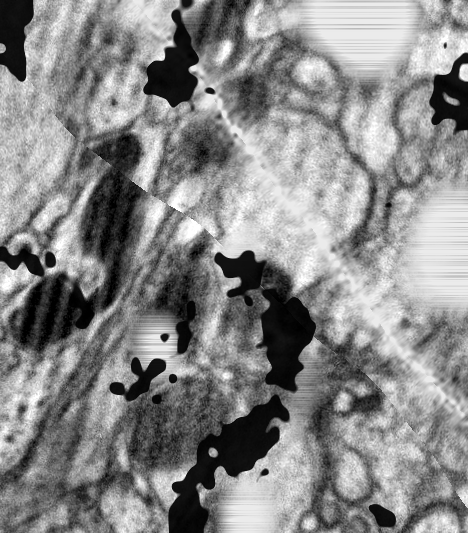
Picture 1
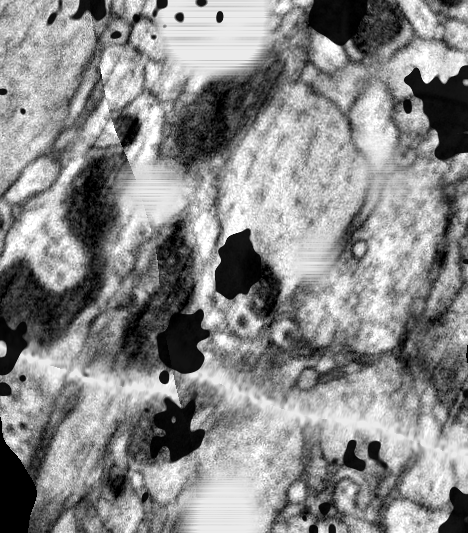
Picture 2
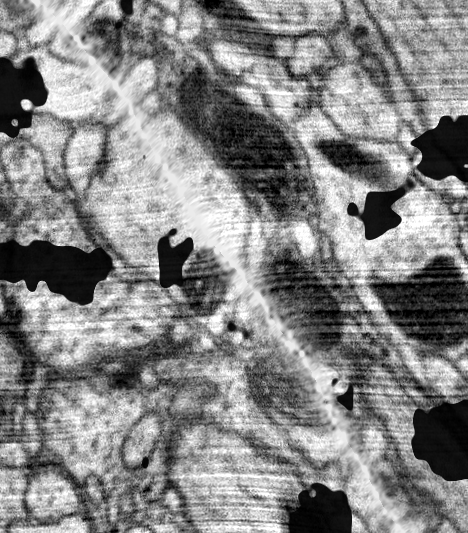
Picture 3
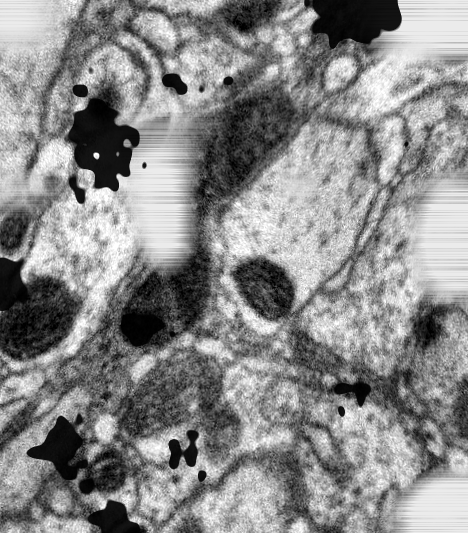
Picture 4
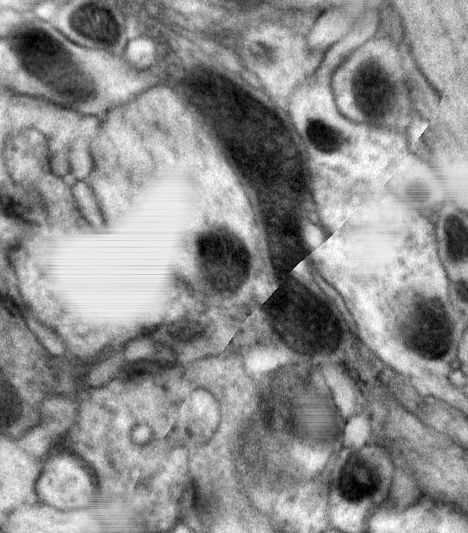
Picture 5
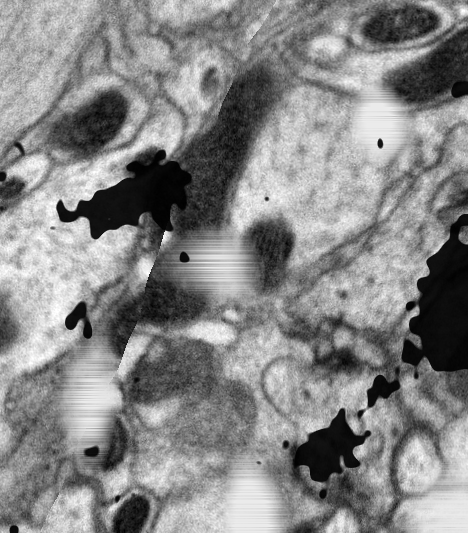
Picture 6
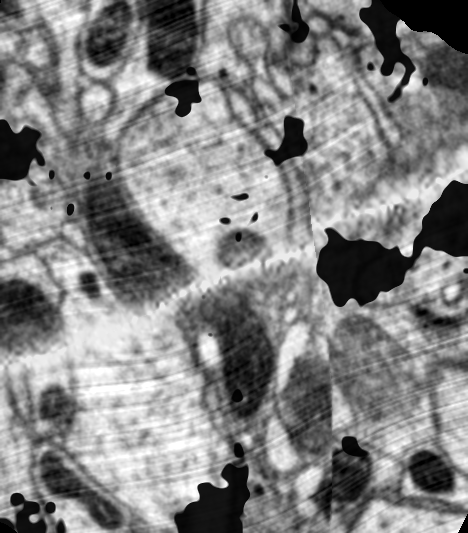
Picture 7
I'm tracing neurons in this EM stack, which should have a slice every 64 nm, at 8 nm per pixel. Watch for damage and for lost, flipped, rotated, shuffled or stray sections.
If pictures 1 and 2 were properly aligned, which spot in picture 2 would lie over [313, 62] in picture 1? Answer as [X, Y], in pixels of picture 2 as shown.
[331, 48]

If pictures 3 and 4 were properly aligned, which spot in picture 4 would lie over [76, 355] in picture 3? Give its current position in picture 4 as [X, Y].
[375, 364]

